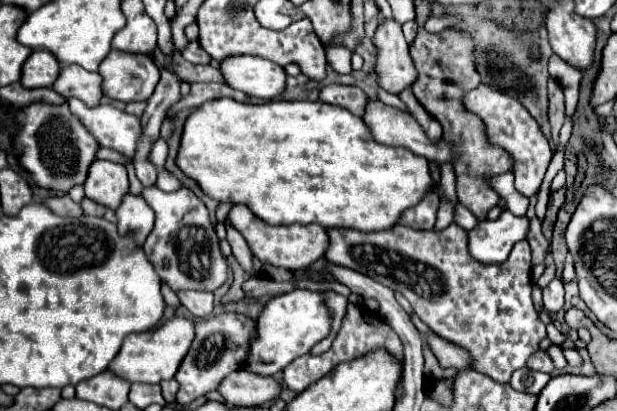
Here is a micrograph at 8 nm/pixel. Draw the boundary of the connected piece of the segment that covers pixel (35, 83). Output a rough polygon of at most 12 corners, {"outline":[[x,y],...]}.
{"outline":[[33,51],[21,85],[51,87],[59,75],[53,53]]}

